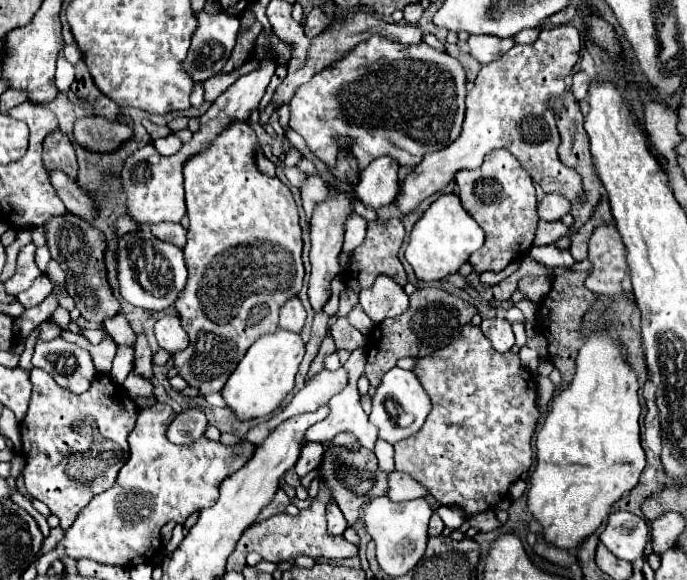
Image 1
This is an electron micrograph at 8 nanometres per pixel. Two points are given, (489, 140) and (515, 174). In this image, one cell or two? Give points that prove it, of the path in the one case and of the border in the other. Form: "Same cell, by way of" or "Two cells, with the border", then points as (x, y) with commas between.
Two cells, with the border (461, 169), (477, 169), (491, 151), (505, 149), (506, 152), (516, 157), (516, 160), (527, 170), (534, 184)

